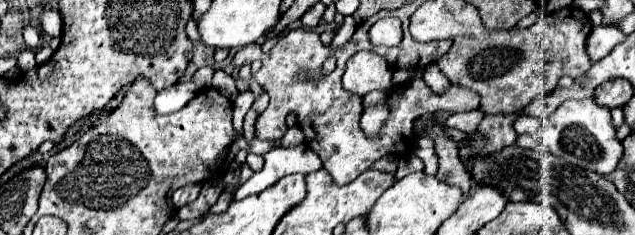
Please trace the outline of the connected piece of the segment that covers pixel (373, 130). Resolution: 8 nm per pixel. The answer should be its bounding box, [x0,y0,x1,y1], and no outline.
[360,93,388,137]

